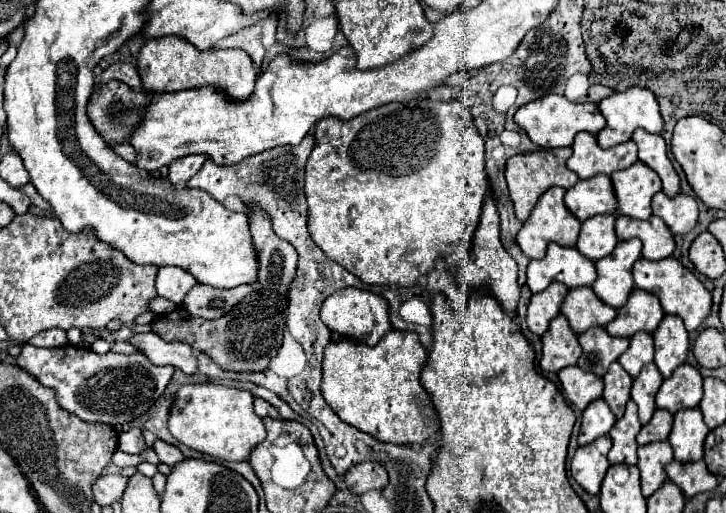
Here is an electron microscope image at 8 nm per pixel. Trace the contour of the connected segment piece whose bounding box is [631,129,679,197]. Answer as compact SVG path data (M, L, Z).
M637 129L631 139L639 147L639 161L649 165L661 177L663 193L667 193L669 197L677 195L679 193L679 175L667 157L665 139L657 133L647 133L643 129Z

